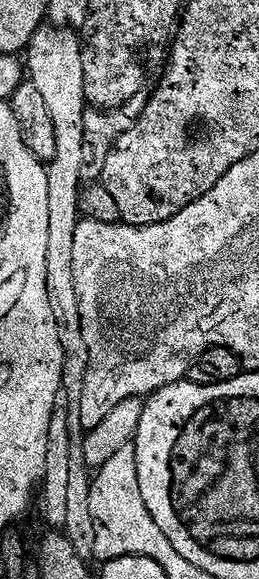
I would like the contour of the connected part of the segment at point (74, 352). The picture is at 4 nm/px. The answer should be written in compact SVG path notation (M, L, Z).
M45 25L39 27L34 33L32 40L28 42L26 48L26 75L34 86L40 92L46 101L46 110L50 113L50 118L54 120L54 137L58 141L58 153L53 163L47 164L48 184L50 185L50 234L46 245L46 289L50 297L50 309L54 313L54 321L58 325L58 337L62 341L64 349L64 386L63 394L68 395L68 424L70 425L70 486L68 496L66 497L66 525L62 529L62 534L68 538L70 545L74 545L78 557L85 561L91 560L95 556L95 525L91 516L91 489L93 482L93 472L86 465L86 453L84 452L84 437L86 434L86 420L82 417L80 402L82 401L82 391L86 389L86 373L90 369L90 349L86 345L84 336L84 326L80 316L80 294L74 283L74 233L78 233L78 225L81 221L79 209L79 199L82 190L82 184L85 182L82 177L82 153L84 146L82 140L86 134L86 121L84 114L90 110L90 104L86 97L86 81L84 80L84 53L80 39L75 30L70 27L57 27L55 25Z

